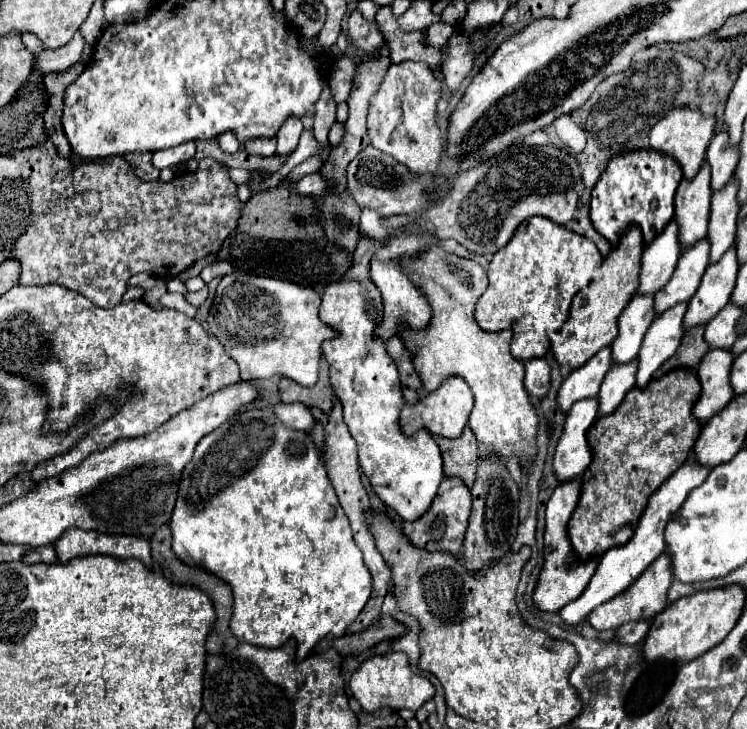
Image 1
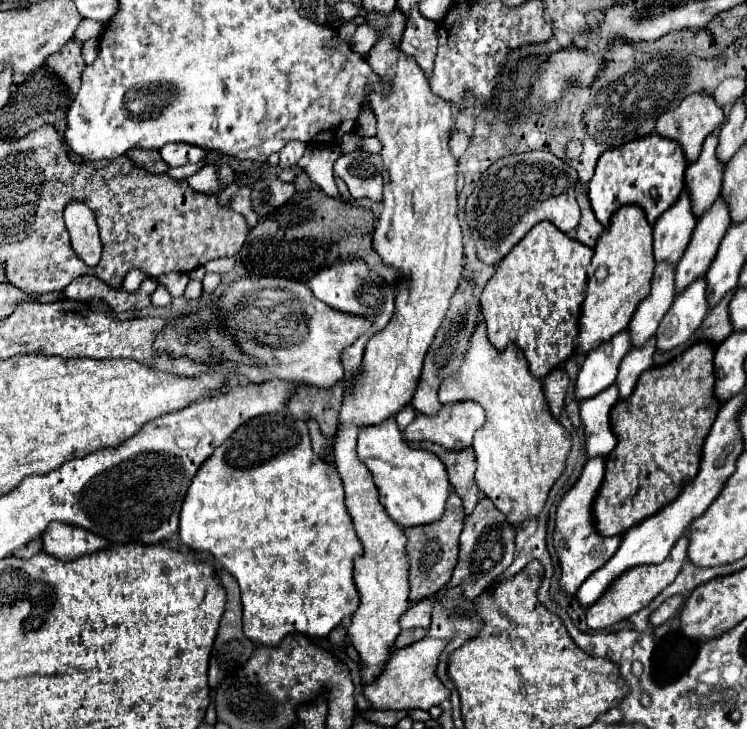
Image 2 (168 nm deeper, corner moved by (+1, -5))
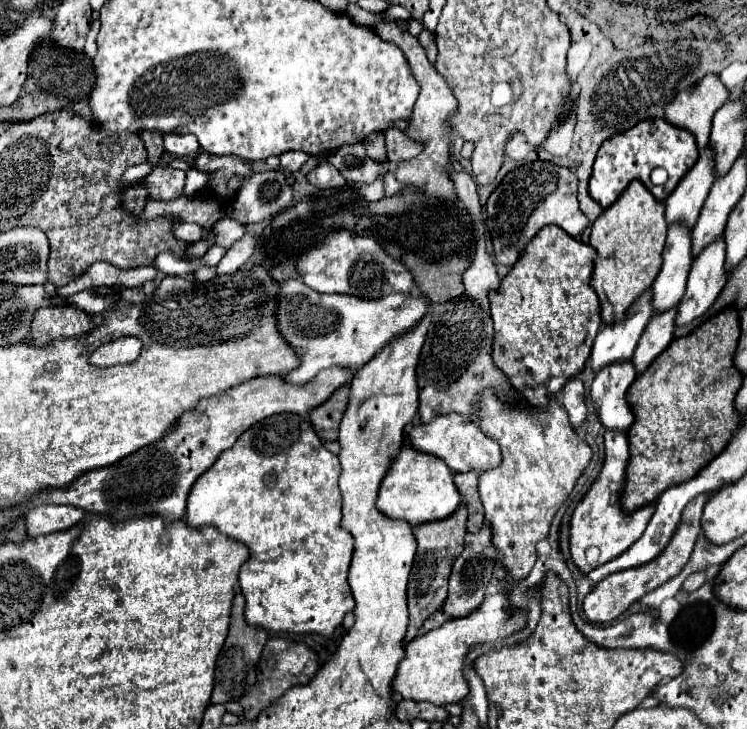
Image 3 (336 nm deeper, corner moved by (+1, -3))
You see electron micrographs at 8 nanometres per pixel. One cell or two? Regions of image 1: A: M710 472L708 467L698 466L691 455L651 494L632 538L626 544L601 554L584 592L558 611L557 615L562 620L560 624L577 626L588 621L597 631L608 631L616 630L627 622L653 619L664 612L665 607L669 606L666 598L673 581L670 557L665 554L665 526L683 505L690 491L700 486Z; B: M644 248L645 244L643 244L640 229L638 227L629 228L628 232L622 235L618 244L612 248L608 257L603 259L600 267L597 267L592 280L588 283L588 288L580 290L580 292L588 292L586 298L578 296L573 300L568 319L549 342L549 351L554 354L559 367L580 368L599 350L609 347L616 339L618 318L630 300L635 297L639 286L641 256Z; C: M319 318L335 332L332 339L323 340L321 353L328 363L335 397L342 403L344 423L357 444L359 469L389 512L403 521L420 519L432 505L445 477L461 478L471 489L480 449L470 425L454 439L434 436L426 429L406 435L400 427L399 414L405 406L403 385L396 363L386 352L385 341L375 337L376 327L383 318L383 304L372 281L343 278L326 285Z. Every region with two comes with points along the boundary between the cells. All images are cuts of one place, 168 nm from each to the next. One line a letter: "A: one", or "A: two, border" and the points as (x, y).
A: two, border (664, 553), (624, 592), (598, 605), (587, 616), (587, 620)
B: one
C: two, border (434, 436), (433, 439), (437, 443), (440, 452), (442, 470), (445, 476)

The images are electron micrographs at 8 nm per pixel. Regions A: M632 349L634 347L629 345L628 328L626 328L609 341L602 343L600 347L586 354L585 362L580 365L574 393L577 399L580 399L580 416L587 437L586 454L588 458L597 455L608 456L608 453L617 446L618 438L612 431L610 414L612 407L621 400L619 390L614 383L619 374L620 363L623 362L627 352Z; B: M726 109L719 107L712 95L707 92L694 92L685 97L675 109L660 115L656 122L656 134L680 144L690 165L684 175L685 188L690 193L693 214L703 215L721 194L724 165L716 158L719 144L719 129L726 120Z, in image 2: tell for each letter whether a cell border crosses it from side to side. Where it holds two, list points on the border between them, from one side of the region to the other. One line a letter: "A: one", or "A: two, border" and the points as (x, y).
A: two, border (613, 385), (610, 384), (593, 396), (580, 400)
B: two, border (718, 129), (714, 130), (702, 142), (698, 156), (690, 163)

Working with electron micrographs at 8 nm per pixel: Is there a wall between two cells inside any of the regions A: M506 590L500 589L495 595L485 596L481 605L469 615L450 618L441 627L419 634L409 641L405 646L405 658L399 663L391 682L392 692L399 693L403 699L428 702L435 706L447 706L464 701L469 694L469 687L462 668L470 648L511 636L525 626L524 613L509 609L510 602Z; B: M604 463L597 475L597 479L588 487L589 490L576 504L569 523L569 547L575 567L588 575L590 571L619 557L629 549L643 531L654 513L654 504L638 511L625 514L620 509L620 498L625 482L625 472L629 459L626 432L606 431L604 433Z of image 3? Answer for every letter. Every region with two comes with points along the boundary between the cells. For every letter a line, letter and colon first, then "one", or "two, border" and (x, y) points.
A: one
B: one

